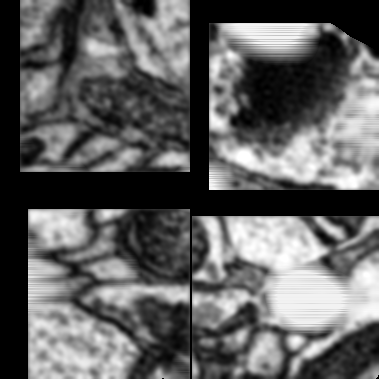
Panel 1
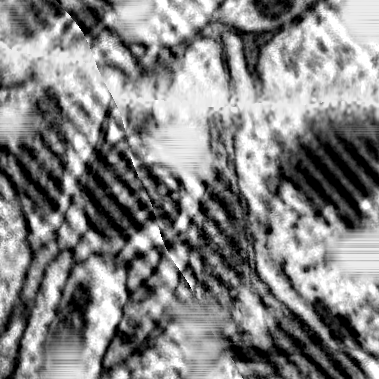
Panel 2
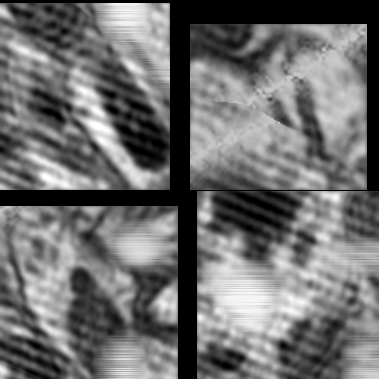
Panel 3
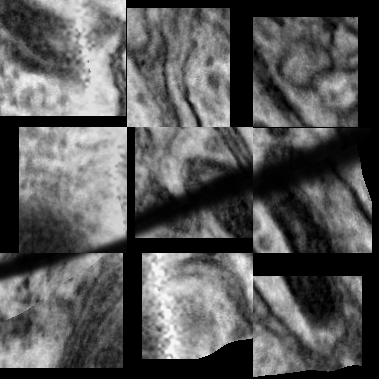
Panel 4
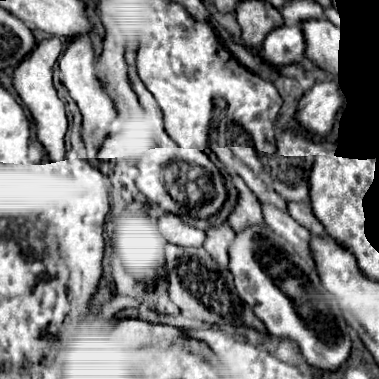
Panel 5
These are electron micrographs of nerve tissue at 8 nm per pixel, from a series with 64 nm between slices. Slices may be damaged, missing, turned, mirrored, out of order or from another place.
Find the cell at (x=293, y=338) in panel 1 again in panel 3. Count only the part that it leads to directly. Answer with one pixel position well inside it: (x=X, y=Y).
(x=84, y=226)

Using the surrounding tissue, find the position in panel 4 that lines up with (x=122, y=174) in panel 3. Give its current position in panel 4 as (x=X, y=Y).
(x=296, y=336)

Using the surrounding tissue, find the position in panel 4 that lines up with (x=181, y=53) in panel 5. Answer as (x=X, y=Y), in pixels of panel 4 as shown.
(x=220, y=62)

